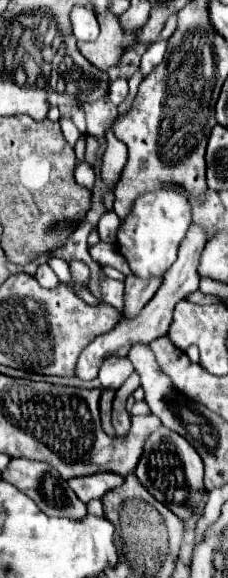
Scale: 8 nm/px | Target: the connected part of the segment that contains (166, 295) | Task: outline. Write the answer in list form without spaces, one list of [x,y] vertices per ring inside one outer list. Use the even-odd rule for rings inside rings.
[[[191,225],[191,229],[187,231],[187,237],[183,239],[183,245],[179,247],[179,259],[175,261],[175,265],[167,271],[167,277],[163,279],[161,287],[157,289],[155,297],[143,307],[143,313],[139,313],[139,317],[135,319],[127,319],[127,317],[121,317],[119,325],[115,329],[111,329],[111,333],[103,333],[99,335],[91,345],[87,345],[87,349],[81,353],[79,357],[79,363],[77,363],[77,369],[75,369],[75,375],[79,379],[95,379],[97,373],[99,373],[99,367],[101,363],[107,359],[107,357],[125,357],[127,355],[127,349],[135,343],[135,341],[143,341],[143,343],[151,343],[153,339],[157,337],[163,337],[167,333],[167,325],[171,323],[171,313],[177,305],[177,301],[181,301],[183,297],[187,297],[189,293],[197,291],[199,289],[199,273],[197,273],[197,267],[199,267],[199,259],[201,259],[201,251],[207,243],[207,237],[205,237],[205,231],[199,227],[199,225]]]

